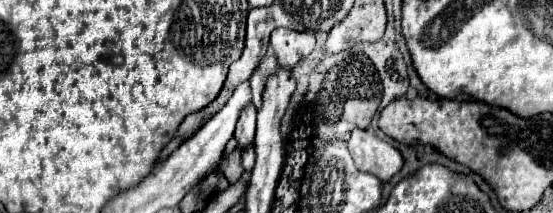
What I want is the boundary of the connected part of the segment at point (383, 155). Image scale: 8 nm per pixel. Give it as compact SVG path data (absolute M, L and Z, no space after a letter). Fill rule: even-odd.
M354 128L348 150L362 172L374 174L382 182L388 182L404 164L402 154L392 144L380 140L372 130Z

